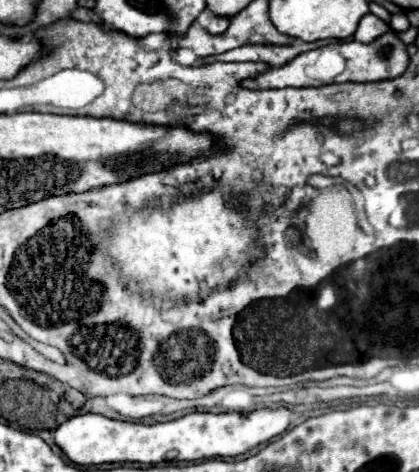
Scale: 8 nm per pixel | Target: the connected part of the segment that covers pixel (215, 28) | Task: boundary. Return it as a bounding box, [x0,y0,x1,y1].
[208,16,230,36]

